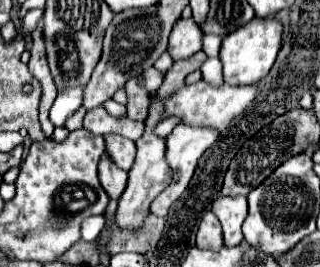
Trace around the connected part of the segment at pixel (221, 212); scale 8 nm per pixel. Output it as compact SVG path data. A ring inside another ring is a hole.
M219 197L213 201L211 211L223 225L223 237L227 247L235 247L243 241L241 225L247 217L247 197Z

